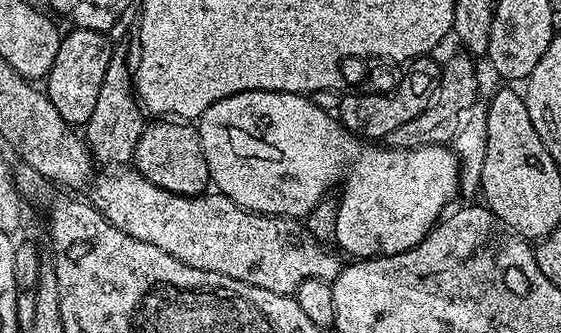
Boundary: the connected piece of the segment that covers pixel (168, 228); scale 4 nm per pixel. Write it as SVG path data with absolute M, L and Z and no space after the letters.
M120 167L112 172L116 173L104 173L93 183L90 204L111 225L126 231L126 235L142 239L142 243L150 243L153 247L162 247L166 255L174 255L174 259L190 267L230 275L230 279L238 279L242 283L250 283L278 295L295 294L296 289L306 283L306 279L317 277L319 281L331 282L340 273L341 254L331 253L333 250L329 246L321 245L318 239L314 239L314 235L310 235L307 224L299 220L277 217L271 213L254 213L251 209L243 209L219 191L208 191L199 197L171 193L162 187L154 187L150 179L132 167Z

